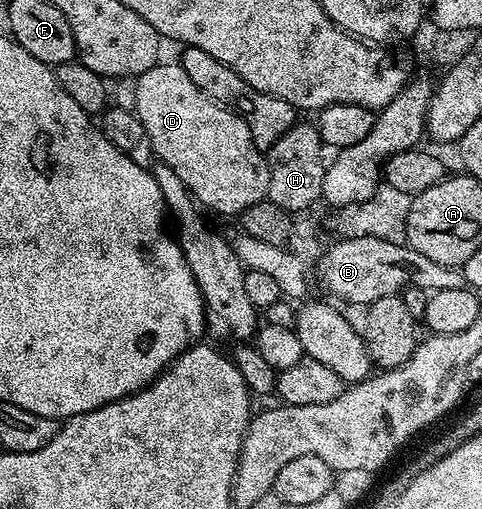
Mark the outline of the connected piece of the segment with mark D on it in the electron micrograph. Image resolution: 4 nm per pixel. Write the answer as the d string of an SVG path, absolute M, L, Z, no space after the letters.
M180 63L155 64L136 80L136 114L147 130L147 139L151 139L156 160L171 167L171 171L183 179L198 206L204 207L210 214L226 213L227 216L236 218L247 211L247 207L268 198L269 163L266 154L255 147L255 139L251 139L251 131L247 131L247 123L243 123L238 113L232 113L223 105L216 105L210 97L203 95L203 91L191 83L187 71L183 71Z

